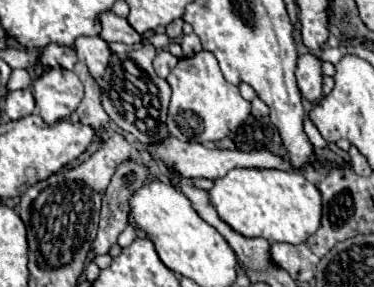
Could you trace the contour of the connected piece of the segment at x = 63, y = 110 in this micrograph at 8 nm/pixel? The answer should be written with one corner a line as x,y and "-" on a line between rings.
51,68
35,80
33,96
39,116
47,124
53,124
77,110
83,100
83,84
73,72

